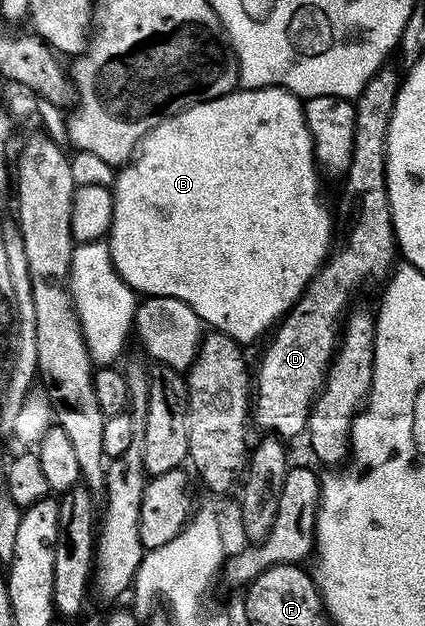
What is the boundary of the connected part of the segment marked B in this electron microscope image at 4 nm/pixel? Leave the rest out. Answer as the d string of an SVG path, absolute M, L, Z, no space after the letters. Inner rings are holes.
M266 86L260 90L236 88L220 98L199 102L154 126L139 143L135 157L114 175L114 218L109 231L112 264L136 295L153 298L173 296L189 304L189 308L193 308L193 312L197 312L199 319L212 331L228 334L240 344L255 342L290 312L333 249L333 214L327 211L323 203L319 174L321 170L315 161L315 141L307 127L299 95L281 86Z

